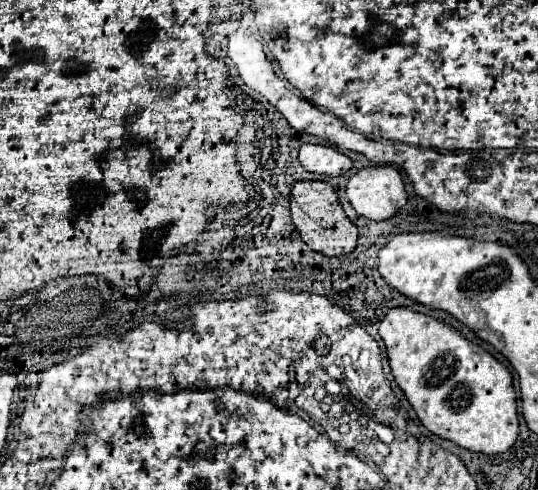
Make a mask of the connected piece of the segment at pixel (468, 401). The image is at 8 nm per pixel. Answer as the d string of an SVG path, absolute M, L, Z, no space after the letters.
M398 306L390 308L380 326L380 338L386 344L392 374L406 394L408 402L416 410L420 422L436 436L448 438L462 448L484 454L506 452L518 438L518 412L516 412L516 392L512 388L512 374L498 362L490 352L478 344L464 338L456 328L434 316L414 312L410 308Z

